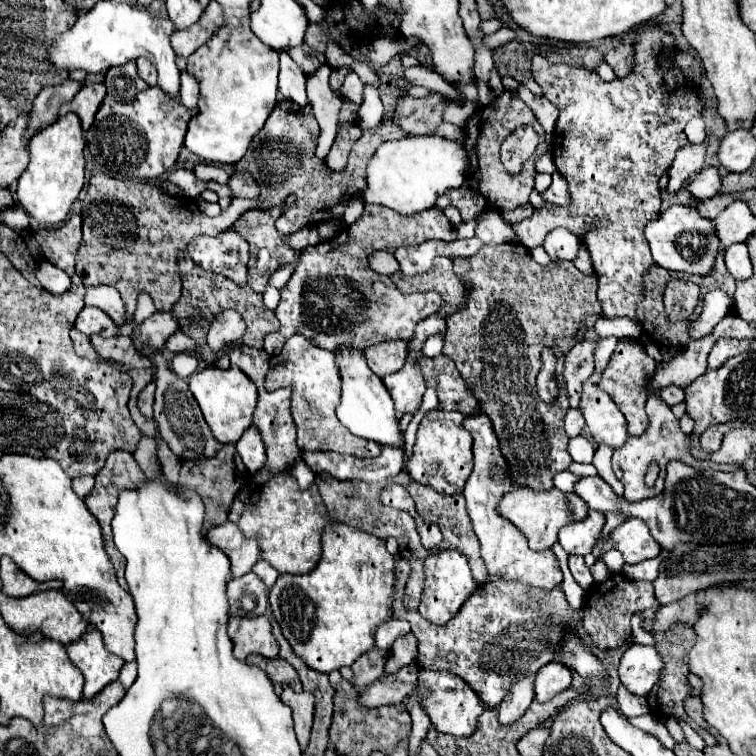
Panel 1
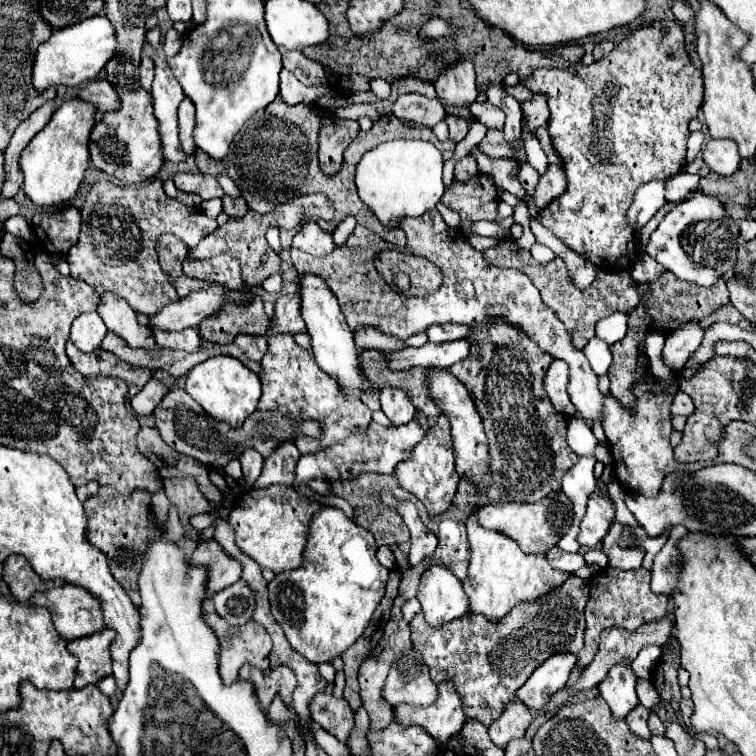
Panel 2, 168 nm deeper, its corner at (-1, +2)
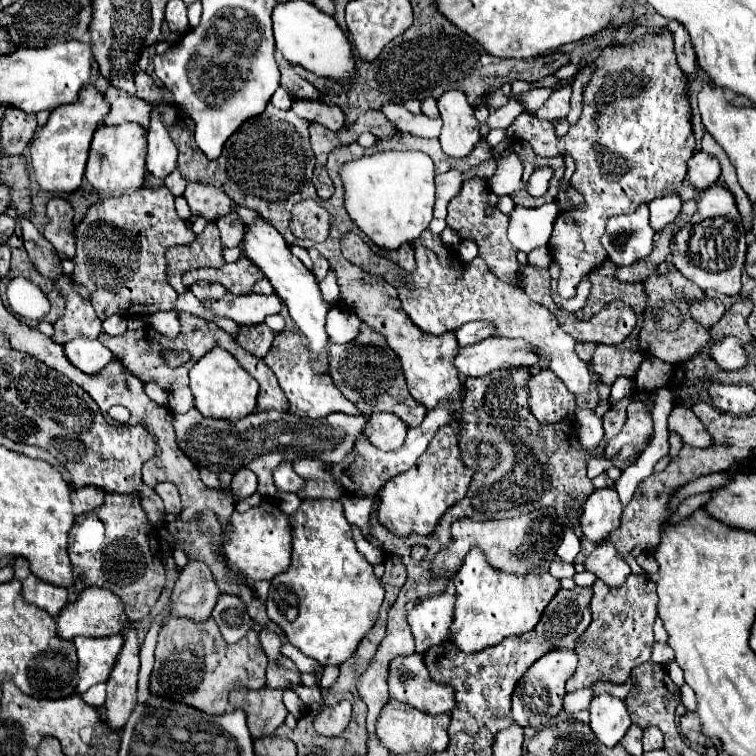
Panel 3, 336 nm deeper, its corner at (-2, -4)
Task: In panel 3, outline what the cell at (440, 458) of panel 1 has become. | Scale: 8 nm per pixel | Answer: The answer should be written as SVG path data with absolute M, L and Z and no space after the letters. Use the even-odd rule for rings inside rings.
M443 425L431 439L427 451L419 457L419 461L415 461L409 471L385 483L379 493L377 521L395 537L409 537L413 533L431 535L439 517L467 495L471 475L473 471L463 465L459 455L457 431L451 425Z

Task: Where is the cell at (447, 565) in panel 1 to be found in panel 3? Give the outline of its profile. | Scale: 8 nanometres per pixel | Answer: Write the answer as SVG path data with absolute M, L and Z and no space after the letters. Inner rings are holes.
M441 593L421 601L407 615L409 629L415 637L415 653L425 655L429 647L439 645L447 639L447 629L451 625L453 595Z

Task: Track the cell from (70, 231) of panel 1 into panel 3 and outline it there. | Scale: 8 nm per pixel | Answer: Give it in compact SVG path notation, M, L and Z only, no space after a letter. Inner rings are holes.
M53 197L47 203L50 222L43 229L43 236L55 247L61 259L75 257L75 237L72 234L73 207L63 197Z

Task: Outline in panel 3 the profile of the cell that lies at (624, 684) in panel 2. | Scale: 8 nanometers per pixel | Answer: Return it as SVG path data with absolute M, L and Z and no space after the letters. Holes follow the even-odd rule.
M599 695L589 707L589 727L605 747L615 747L631 725L625 701L611 695Z

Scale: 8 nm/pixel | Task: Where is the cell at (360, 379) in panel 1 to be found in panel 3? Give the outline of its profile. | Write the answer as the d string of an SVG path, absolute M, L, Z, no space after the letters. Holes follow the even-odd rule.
M259 217L253 223L245 223L243 233L243 251L245 257L259 267L259 271L269 279L275 293L281 297L281 301L287 305L289 315L293 317L297 329L305 335L307 345L313 353L325 355L327 345L331 345L331 339L325 333L325 317L329 313L327 305L323 303L319 283L315 281L313 273L289 251L289 245L285 243L283 235L263 217Z

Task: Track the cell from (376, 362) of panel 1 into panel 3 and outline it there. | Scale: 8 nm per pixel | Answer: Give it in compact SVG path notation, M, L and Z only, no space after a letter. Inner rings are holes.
M489 337L471 347L461 347L455 357L455 367L461 377L485 377L497 369L535 369L541 367L539 353L523 339Z

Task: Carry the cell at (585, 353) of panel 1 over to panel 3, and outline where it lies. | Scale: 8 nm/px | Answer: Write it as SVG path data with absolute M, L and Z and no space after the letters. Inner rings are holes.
M543 369L537 375L529 377L529 411L541 425L555 425L559 421L575 422L575 417L567 417L575 413L575 395L565 387L565 383L555 377L553 371Z

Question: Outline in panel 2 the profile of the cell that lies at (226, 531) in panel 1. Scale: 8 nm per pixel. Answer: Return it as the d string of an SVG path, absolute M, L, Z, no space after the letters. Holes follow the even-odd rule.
M216 539L200 541L192 553L192 563L210 567L208 593L218 593L242 577L242 563L230 557Z

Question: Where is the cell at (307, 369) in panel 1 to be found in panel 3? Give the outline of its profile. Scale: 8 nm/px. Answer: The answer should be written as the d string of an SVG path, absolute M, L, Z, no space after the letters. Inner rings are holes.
M283 329L275 337L271 351L263 357L263 361L269 365L269 369L273 369L275 377L279 381L279 387L283 389L283 393L287 395L287 399L291 403L293 415L327 417L329 413L335 413L335 411L357 415L355 405L351 405L351 401L347 401L347 397L343 397L343 393L339 393L339 389L335 389L331 377L327 373L317 373L311 367L309 347L305 345L305 341L297 329Z

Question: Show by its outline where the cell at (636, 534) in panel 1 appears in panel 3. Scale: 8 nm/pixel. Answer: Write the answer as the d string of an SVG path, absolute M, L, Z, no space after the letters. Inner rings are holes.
M597 545L585 559L585 569L597 575L597 579L605 581L605 585L619 587L631 573L629 565L613 551L613 545Z

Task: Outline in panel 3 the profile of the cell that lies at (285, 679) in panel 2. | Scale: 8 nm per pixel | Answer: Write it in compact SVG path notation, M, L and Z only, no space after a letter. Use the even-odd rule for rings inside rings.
M263 687L259 691L235 689L229 703L233 709L243 709L247 713L247 725L253 739L269 737L279 725L283 725L287 709L281 701L281 689Z

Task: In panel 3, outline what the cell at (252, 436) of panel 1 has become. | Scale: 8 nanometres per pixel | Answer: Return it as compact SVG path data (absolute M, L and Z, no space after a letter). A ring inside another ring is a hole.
M239 469L239 471L233 475L233 481L231 481L229 491L231 491L237 499L247 499L247 497L251 497L251 495L257 491L257 477L255 477L255 473L251 473L249 469Z

